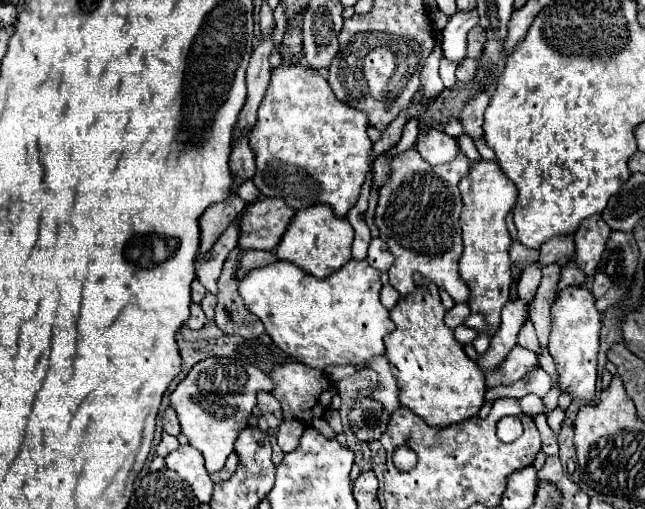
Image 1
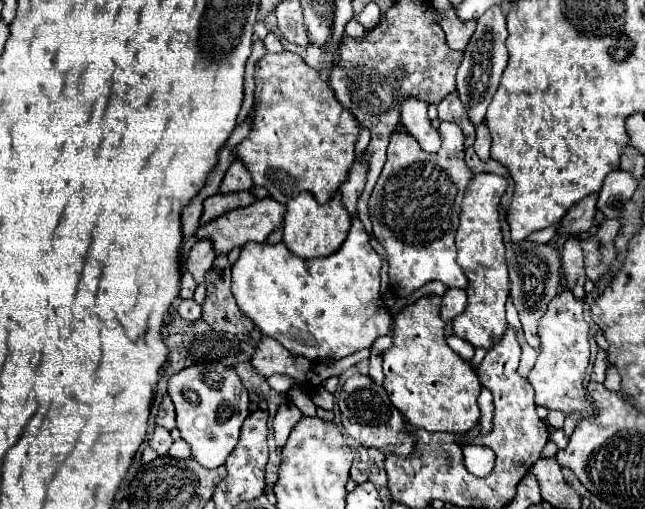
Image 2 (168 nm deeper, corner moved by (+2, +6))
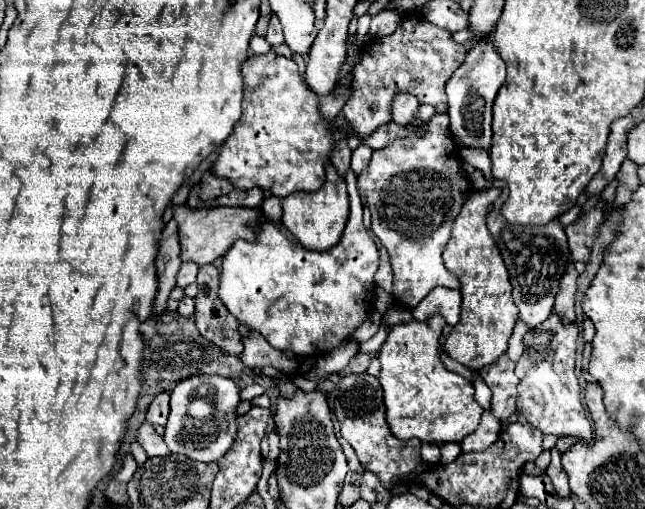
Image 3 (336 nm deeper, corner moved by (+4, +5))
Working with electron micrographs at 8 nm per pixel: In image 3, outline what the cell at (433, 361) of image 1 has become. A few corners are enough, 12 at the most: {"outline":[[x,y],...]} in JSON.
{"outline":[[446,321],[398,323],[380,349],[398,439],[462,441],[482,407],[446,369]]}

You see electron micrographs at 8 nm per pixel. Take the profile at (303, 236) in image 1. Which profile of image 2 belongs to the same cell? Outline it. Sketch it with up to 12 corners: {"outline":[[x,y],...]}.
{"outline":[[336,192],[286,204],[284,244],[300,258],[334,254],[350,230]]}

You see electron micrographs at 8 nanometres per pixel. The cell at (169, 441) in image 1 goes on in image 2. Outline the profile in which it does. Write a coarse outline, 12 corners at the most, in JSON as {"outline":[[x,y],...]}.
{"outline":[[156,426],[148,440],[158,456],[168,454],[172,436],[166,428]]}

